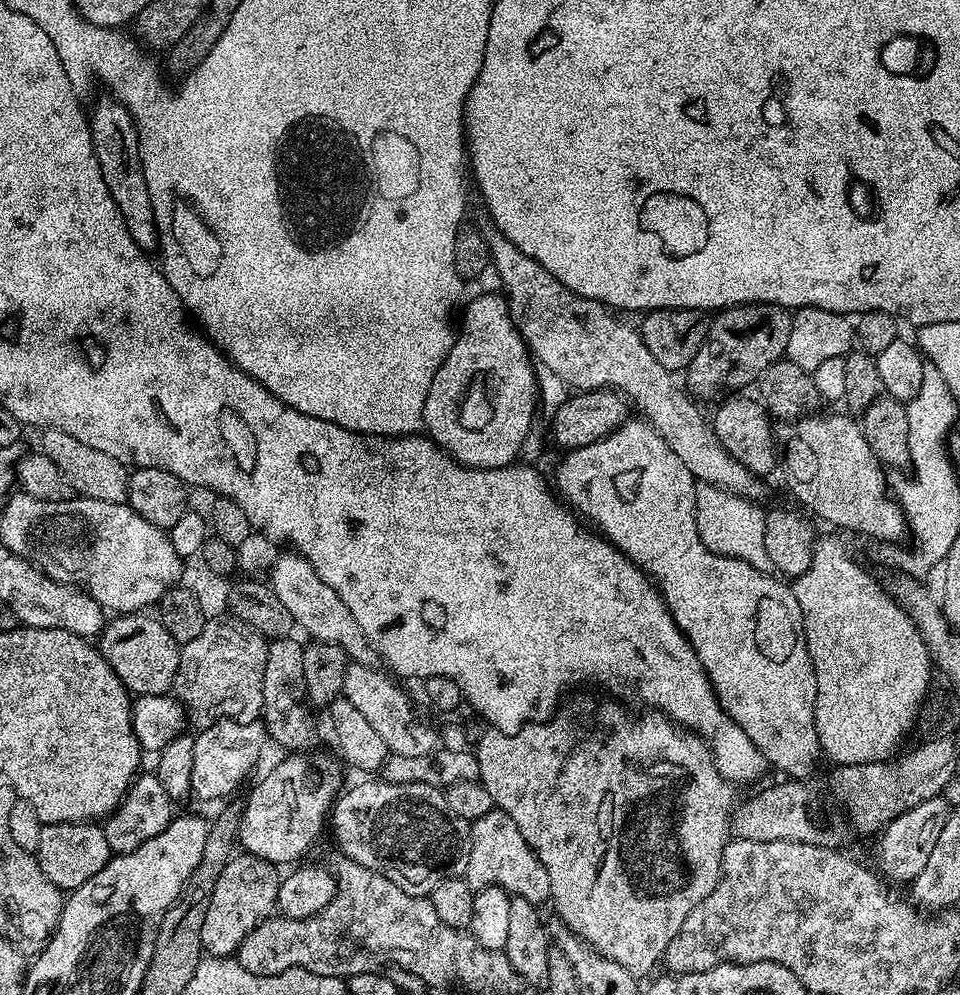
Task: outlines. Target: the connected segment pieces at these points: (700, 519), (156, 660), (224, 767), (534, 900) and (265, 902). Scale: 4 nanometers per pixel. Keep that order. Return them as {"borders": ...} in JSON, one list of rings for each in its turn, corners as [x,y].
{"borders":[[[[697,483],[696,486],[696,525],[700,540],[712,552],[720,556],[733,556],[758,570],[771,573],[773,571],[770,562],[770,554],[766,554],[766,526],[764,525],[765,509],[760,509],[756,502],[747,496],[735,496],[733,492],[727,492],[725,488],[719,488],[713,484]]],[[[120,614],[105,623],[98,636],[98,651],[112,667],[129,693],[136,696],[163,696],[180,672],[181,645],[155,615]]],[[[218,720],[195,733],[191,795],[200,800],[220,800],[235,790],[244,775],[256,764],[266,741],[266,728],[260,722]]],[[[491,810],[484,817],[471,821],[470,835],[472,849],[466,879],[473,890],[497,884],[508,891],[509,897],[521,896],[526,898],[526,902],[537,906],[543,905],[543,900],[547,901],[551,897],[550,874],[546,874],[546,866],[542,866],[526,838],[522,838],[522,830],[514,826],[514,818],[505,812]]],[[[247,854],[233,855],[222,874],[218,874],[212,904],[206,906],[206,922],[202,922],[200,931],[203,951],[209,956],[231,957],[235,954],[242,938],[250,936],[263,920],[277,911],[281,879],[281,869],[270,861]]]]}

